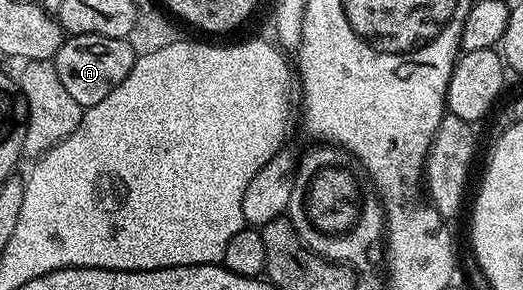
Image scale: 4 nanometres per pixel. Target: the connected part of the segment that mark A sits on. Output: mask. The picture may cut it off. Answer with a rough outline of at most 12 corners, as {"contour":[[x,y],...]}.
{"contour":[[77,33],[53,62],[70,97],[101,103],[135,59],[124,38]]}

